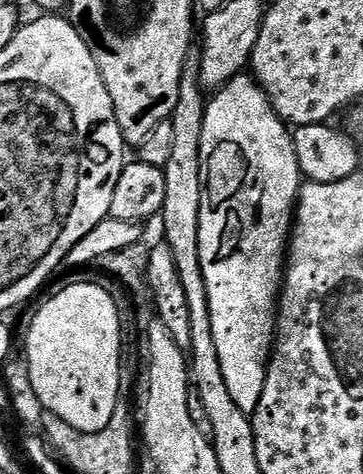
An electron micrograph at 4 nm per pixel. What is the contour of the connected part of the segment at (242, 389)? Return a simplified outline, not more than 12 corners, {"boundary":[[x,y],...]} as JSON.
{"boundary":[[250,73],[201,128],[201,272],[225,385],[265,392],[301,189]]}

